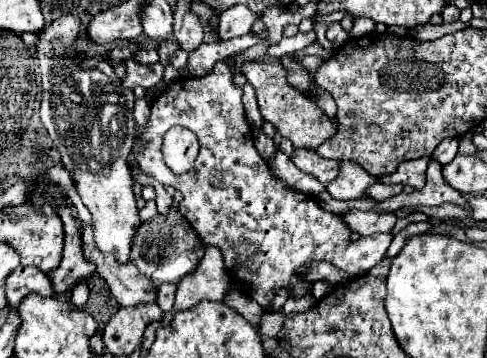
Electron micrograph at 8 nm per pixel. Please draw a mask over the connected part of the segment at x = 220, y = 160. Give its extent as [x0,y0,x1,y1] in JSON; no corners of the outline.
[135,61,391,311]

